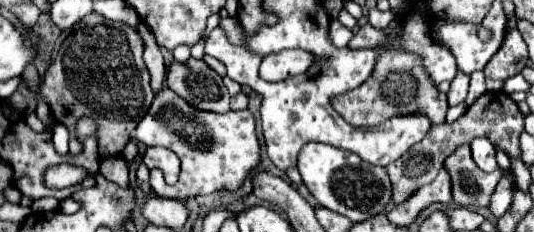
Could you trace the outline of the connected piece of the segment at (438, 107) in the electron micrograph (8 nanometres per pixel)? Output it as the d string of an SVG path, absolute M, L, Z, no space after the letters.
M395 18L387 28L379 30L369 24L359 26L359 30L353 34L349 48L373 48L379 52L375 60L373 74L355 90L333 96L331 106L343 116L343 120L351 126L359 128L371 128L379 126L385 120L393 116L413 116L413 114L425 114L431 124L443 124L445 112L447 112L447 96L439 92L439 88L429 78L427 70L423 70L423 58L419 54L407 52L403 48L393 48L391 42L403 34L403 20Z

